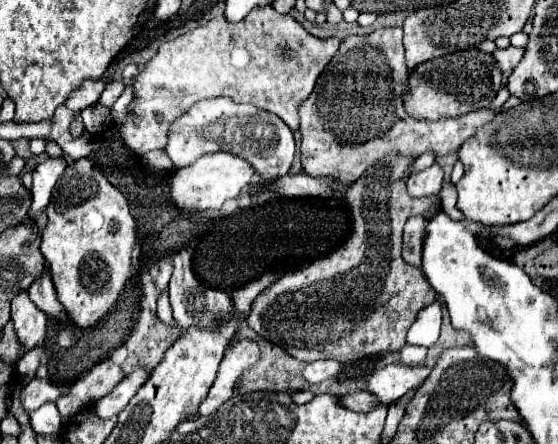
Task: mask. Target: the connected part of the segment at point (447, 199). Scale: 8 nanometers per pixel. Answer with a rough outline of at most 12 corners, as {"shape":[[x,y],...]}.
{"shape":[[444,180],[439,196],[443,211],[456,221],[464,219],[456,206],[454,184]]}

